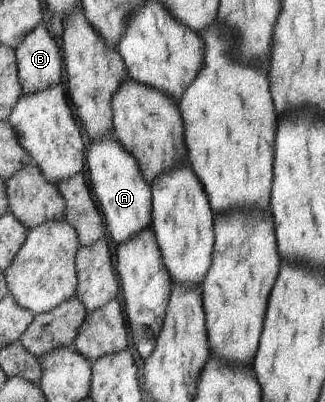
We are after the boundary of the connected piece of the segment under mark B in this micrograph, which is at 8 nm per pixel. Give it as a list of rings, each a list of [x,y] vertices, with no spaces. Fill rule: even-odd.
[[[41,23],[16,50],[22,94],[35,94],[63,82],[63,56],[57,40]]]

